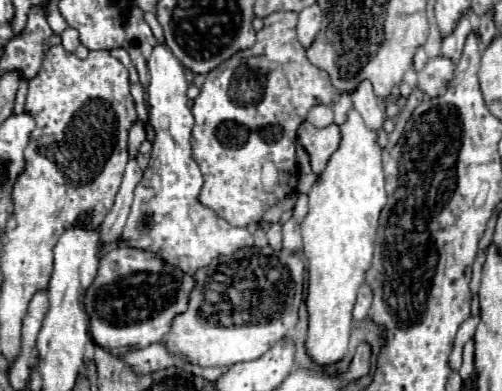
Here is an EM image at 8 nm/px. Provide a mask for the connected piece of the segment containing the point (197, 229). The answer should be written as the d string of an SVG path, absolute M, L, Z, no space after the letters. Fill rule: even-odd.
M157 44L153 48L153 54L149 58L149 120L157 132L157 138L153 142L153 154L151 162L143 174L141 184L135 190L135 200L131 206L131 214L127 218L125 230L123 230L123 240L129 246L151 250L157 256L161 256L165 262L171 266L181 268L187 274L195 274L199 268L205 268L213 258L217 256L229 256L241 248L247 248L253 244L253 236L249 234L247 228L237 228L219 218L211 208L205 208L197 196L203 184L201 172L197 162L191 158L191 128L193 128L193 114L187 108L187 80L183 66L179 60L171 54L171 50L165 44Z

